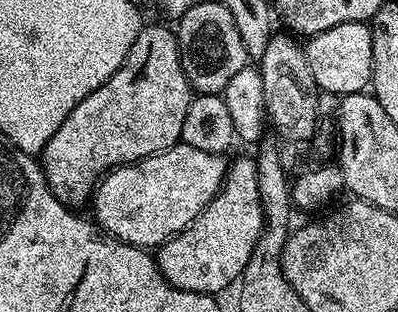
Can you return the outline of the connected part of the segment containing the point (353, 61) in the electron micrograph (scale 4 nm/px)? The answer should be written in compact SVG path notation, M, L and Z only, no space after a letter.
M362 21L340 23L316 36L309 36L306 50L317 90L343 95L363 93L371 86L374 63L371 24Z

